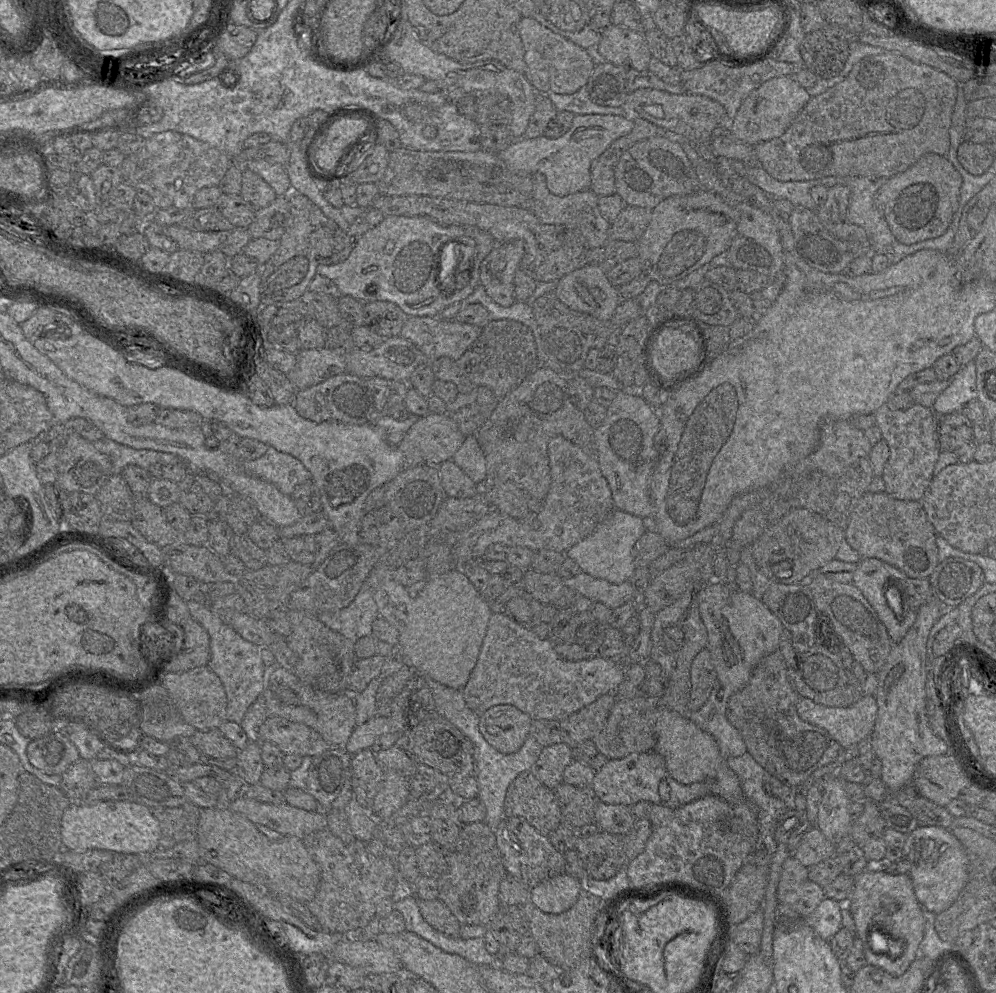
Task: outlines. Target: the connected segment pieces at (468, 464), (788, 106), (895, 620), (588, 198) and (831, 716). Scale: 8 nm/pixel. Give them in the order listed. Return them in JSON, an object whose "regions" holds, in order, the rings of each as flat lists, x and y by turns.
{"regions":[[[475,434,467,435,452,460,479,486,486,479,486,459]],[[794,76,771,78,754,89,742,102,735,117,729,120,729,134,749,145,780,137,811,96]],[[861,558,857,563,857,568,853,576,852,583,862,592,875,610,879,619,886,627,892,643,898,643,903,639,917,617,917,609,910,609,907,605,904,606,903,604,903,609,906,609,906,618,899,619,898,607,902,600,899,596,890,593,890,588,887,588,888,585,895,587,895,580,904,580,906,578,908,577,904,572,877,558]],[[535,173,533,178,533,197,531,200,531,211,545,224,557,224,574,227,584,237,587,247,604,247,610,240,611,223,601,214,598,206,598,198,592,190,582,190,573,194,558,196,547,188,546,179,543,174]],[[862,695,849,707,826,707,803,697,797,703,800,718,826,730,843,750,856,748,861,742,869,739,877,711,878,705,874,695]]]}

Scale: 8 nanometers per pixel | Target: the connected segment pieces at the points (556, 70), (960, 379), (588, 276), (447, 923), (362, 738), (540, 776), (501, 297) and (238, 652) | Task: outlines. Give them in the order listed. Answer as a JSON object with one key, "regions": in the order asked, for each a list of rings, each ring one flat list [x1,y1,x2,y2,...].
{"regions":[[[523,17,519,32,524,46,526,78,539,94,573,94,584,87,596,67,582,47,543,26,533,17]],[[975,360,962,366,948,387,937,397,932,410,937,416,961,412,970,401,977,399]],[[585,264,557,281,555,293,559,300,569,308,590,314,603,321,611,321,616,307,621,301,618,287,614,286,598,264]],[[418,899,418,906,423,918,434,929,449,937,460,937,461,924,440,899]],[[376,715,365,723,355,727,344,749,350,755,354,755,364,749,371,749,381,735,391,731,393,731,391,718]],[[566,743,543,747,530,772,547,788,555,790,563,783,565,768,574,760,574,751]],[[521,240,502,242,480,264,480,285,489,297,501,306,515,301,514,276,524,254]],[[201,600,187,601,190,616,208,633,210,659,207,666,219,677,227,697,226,721,241,725,243,717,253,702,261,697,268,677,268,668,261,658,261,647,243,639,218,613]]]}

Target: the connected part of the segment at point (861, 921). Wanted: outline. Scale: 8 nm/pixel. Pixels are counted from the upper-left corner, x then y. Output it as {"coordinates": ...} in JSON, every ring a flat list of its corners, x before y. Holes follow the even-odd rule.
{"coordinates":[[869,866,854,878,854,888,852,895,847,903,843,905,848,907,852,914,855,922,855,937,858,937,862,942,864,956,868,965,880,968,893,977,899,977,908,970,911,963,917,957,924,957,920,955,919,945,924,937,925,917,922,906,915,895,913,882,909,874,890,874,884,871,882,868],[870,931,875,931,872,932,872,935,877,935,878,939,880,938,879,936,884,936,889,941,889,943,891,941,895,942,899,945,899,949,901,948,901,945,904,945,904,955,902,957,894,955,895,959,890,959,888,956,882,956,873,953,868,942,868,934]]}

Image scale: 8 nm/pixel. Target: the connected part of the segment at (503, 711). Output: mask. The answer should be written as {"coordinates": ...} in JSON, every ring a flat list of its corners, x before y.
{"coordinates":[[510,704,490,707,480,715,479,730,487,743,502,754,517,752,530,736,532,718]]}

